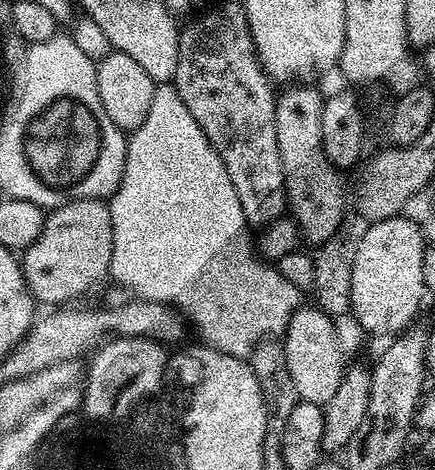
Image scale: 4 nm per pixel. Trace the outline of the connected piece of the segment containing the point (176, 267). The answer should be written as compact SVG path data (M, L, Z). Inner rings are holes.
M157 85L155 96L151 96L151 108L147 112L147 120L143 120L143 124L139 124L139 128L128 135L123 180L120 188L113 193L112 198L108 199L108 203L111 212L111 228L113 229L109 274L111 278L126 286L133 293L130 295L136 296L142 302L165 302L167 305L175 307L176 310L180 310L192 325L193 322L197 325L197 330L201 333L200 341L204 345L212 346L213 349L223 352L227 356L248 359L260 342L272 339L274 336L284 335L291 316L303 304L303 291L295 288L295 284L283 280L276 265L259 257L258 251L255 249L254 235L253 238L249 235L251 233L250 227L243 216L239 196L231 184L231 176L227 176L227 168L223 168L223 160L219 160L219 152L215 152L215 148L207 140L207 136L203 136L203 128L199 128L199 124L195 124L195 116L191 116L191 112L187 112L187 104L183 104L183 99L180 98L179 92L173 85Z

